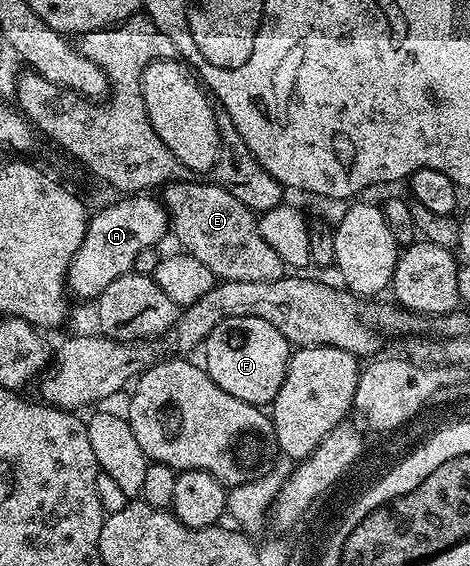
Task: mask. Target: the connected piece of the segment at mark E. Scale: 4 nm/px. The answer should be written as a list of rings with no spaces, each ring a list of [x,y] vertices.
[[[171,181],[160,194],[172,238],[174,234],[175,240],[182,245],[179,247],[185,253],[196,256],[200,264],[205,264],[214,273],[215,279],[223,282],[271,282],[287,273],[288,267],[282,263],[280,256],[276,256],[276,252],[264,244],[255,211],[247,208],[229,188],[217,181],[177,181]]]

